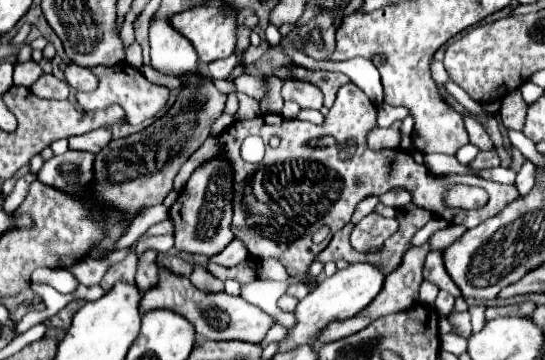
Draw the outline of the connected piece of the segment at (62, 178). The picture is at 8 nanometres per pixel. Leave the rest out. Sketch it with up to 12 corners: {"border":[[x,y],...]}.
{"border":[[94,154],[46,160],[38,180],[76,194],[92,180]]}

